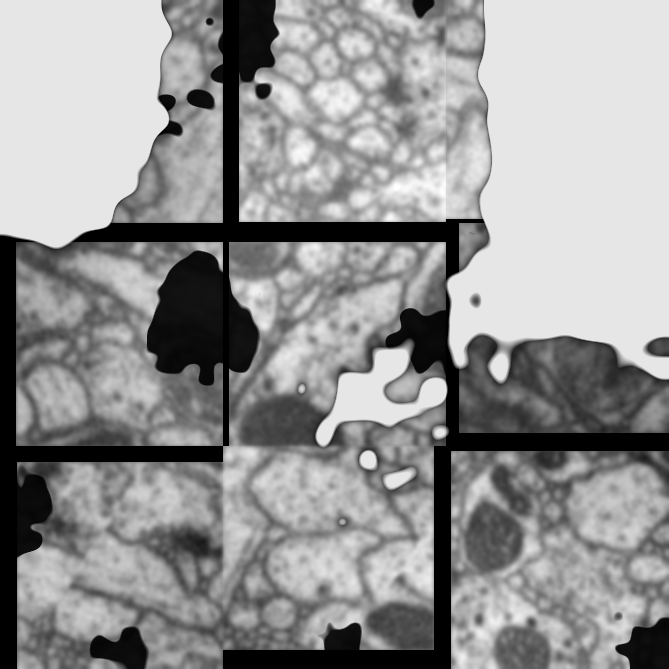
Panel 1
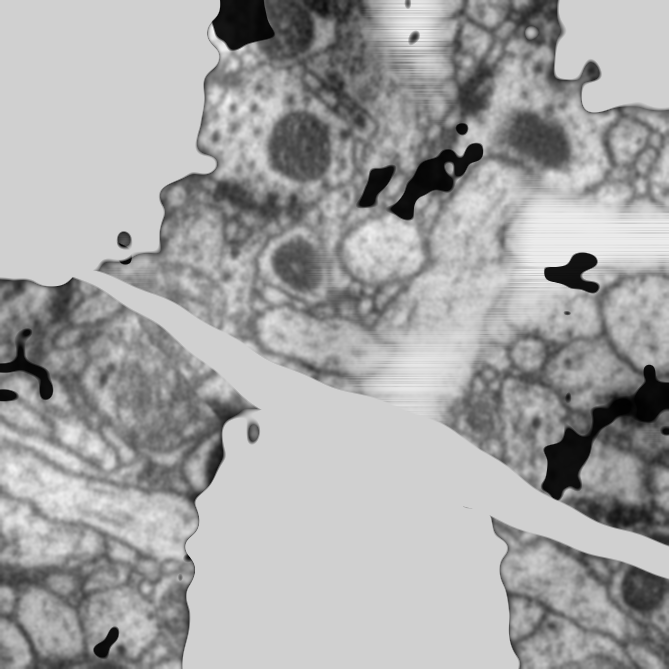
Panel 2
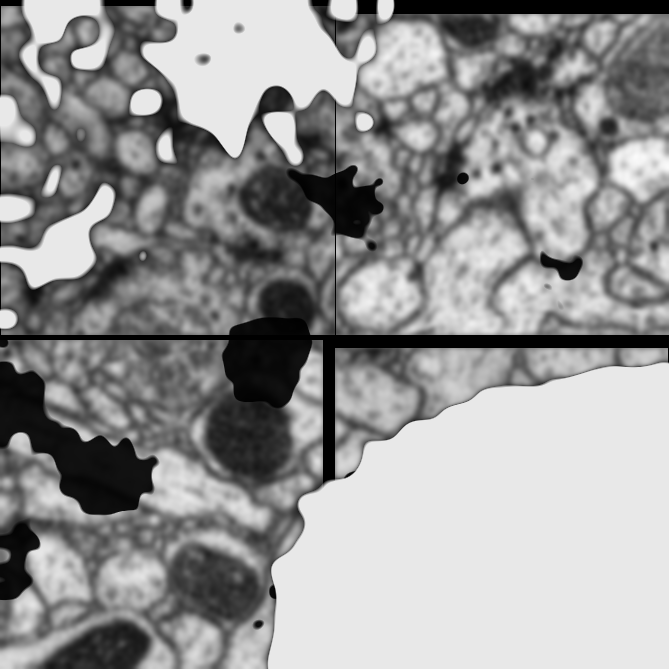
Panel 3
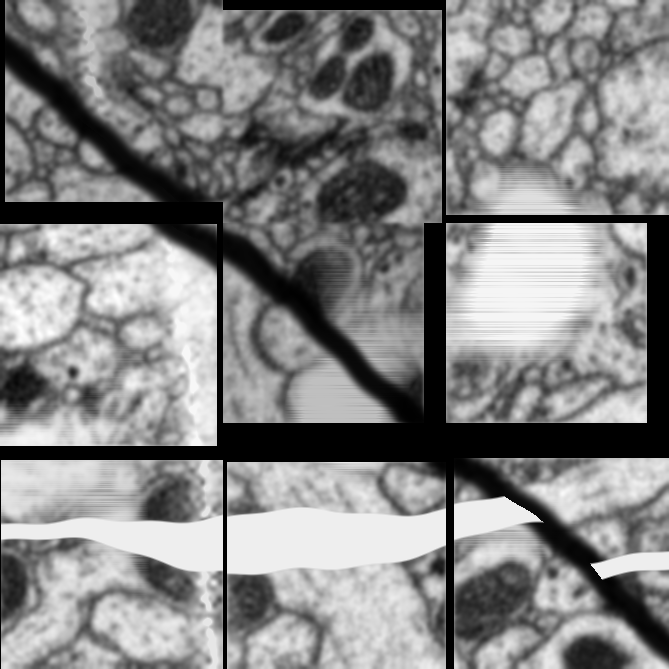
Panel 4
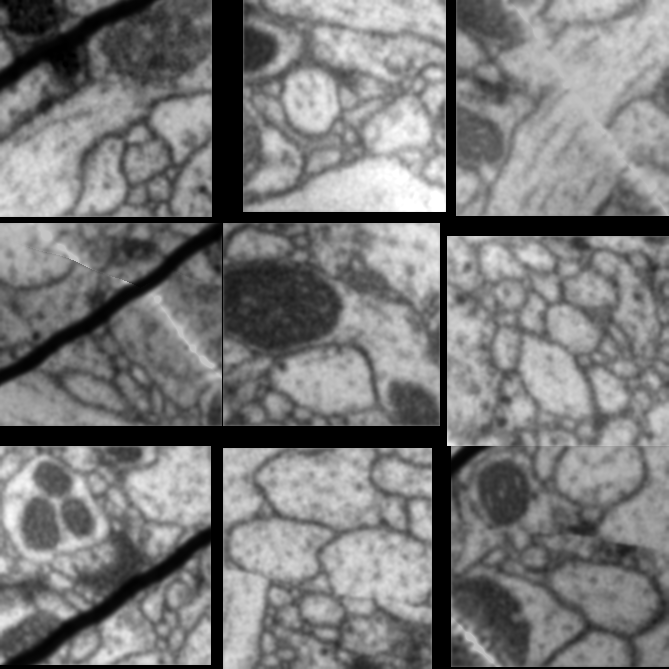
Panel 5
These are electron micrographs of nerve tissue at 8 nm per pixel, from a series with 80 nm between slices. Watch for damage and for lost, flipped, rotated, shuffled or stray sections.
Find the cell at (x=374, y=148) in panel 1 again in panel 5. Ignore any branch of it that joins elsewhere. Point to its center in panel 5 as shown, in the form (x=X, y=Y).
(x=612, y=395)

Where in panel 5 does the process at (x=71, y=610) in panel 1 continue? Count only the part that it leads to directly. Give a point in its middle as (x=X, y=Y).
(x=333, y=380)

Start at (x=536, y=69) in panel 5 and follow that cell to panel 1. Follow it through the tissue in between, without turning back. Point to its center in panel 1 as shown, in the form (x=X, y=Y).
(x=467, y=36)

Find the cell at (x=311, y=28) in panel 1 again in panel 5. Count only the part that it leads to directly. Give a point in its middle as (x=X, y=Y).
(x=498, y=262)

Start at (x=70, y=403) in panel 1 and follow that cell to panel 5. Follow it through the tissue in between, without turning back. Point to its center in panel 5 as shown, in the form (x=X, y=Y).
(x=311, y=93)

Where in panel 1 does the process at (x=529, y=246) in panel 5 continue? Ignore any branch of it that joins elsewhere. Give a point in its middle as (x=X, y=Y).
(x=357, y=44)

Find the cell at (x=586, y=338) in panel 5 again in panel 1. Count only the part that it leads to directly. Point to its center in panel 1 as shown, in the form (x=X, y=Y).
(x=340, y=99)

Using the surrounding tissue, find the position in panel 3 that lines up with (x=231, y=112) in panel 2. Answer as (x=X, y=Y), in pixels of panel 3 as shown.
(x=210, y=165)

